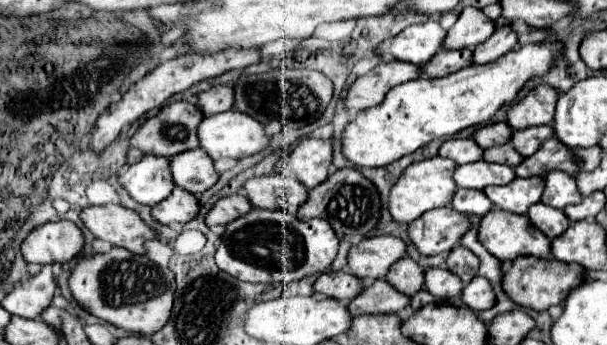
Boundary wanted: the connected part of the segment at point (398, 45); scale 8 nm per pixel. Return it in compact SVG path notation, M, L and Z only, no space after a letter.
M426 21L426 23L410 25L400 35L384 41L376 49L376 53L386 61L402 59L416 65L420 63L424 65L424 61L430 61L430 57L434 57L442 49L444 37L446 37L446 29L442 29L440 23Z

